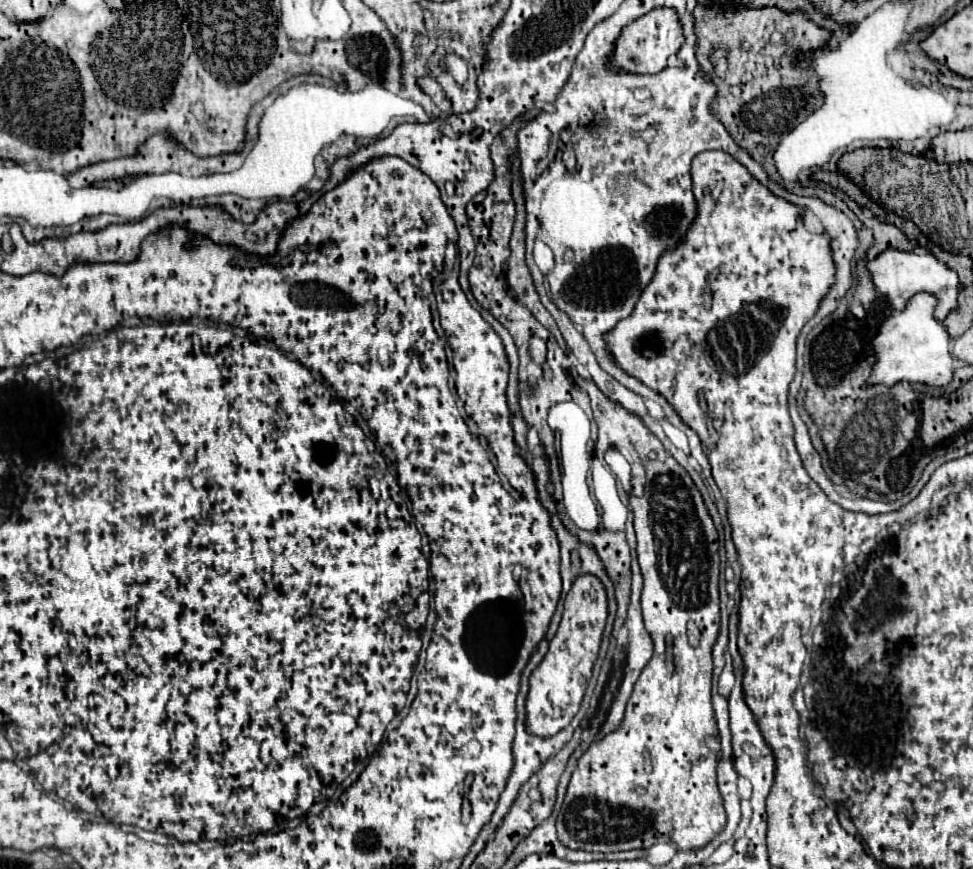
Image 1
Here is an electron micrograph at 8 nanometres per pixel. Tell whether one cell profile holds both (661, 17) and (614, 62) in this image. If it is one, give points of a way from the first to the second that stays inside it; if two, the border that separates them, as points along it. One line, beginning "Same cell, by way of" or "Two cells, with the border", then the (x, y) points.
Same cell, by way of (651, 17)

